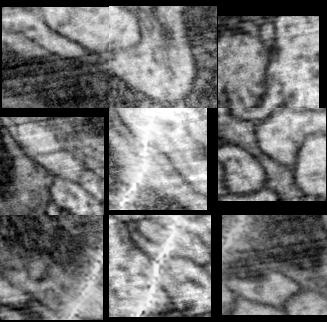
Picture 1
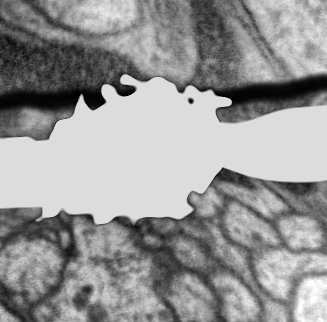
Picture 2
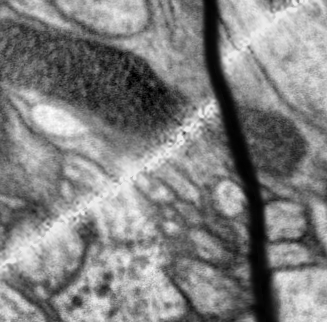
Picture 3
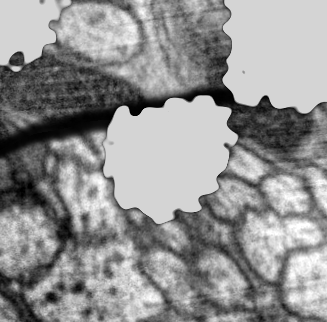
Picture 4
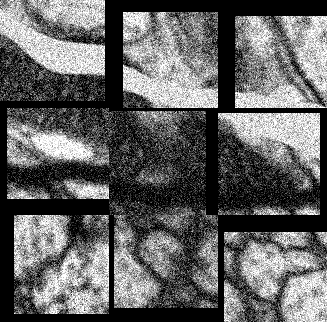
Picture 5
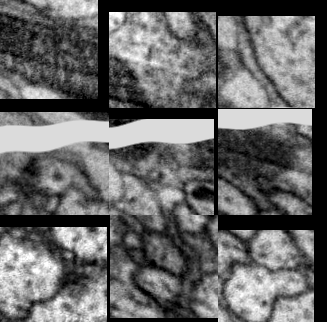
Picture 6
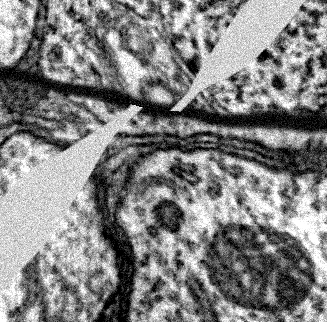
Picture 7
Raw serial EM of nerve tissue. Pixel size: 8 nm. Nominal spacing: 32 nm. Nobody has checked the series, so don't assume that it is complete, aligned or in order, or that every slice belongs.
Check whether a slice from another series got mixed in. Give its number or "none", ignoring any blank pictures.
7

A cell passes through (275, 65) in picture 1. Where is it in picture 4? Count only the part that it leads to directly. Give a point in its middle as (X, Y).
(97, 290)

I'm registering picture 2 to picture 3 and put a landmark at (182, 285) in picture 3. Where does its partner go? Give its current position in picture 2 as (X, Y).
(164, 294)

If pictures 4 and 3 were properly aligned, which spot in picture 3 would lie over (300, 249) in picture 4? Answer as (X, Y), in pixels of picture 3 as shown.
(281, 268)

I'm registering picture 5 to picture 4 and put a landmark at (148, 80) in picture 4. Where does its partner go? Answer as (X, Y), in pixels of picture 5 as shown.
(158, 65)

